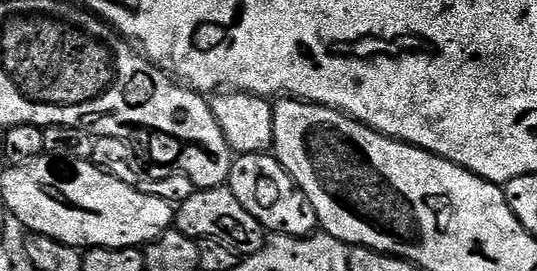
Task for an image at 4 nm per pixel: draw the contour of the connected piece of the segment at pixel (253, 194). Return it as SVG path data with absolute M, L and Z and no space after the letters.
M241 152L232 162L226 185L234 191L238 203L242 203L242 207L246 207L246 211L250 211L269 234L310 237L317 232L316 212L310 199L306 199L275 156L267 152Z

